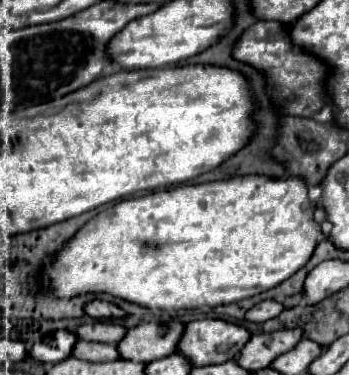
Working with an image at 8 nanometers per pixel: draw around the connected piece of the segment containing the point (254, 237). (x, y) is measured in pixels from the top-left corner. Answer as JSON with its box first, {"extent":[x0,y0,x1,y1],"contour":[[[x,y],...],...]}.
{"extent":[42,175,322,309],"contour":[[[238,175],[238,177],[224,179],[224,181],[210,181],[210,183],[200,183],[200,185],[178,185],[178,187],[166,189],[166,191],[156,191],[156,193],[148,193],[142,197],[126,199],[126,201],[116,203],[114,207],[100,211],[96,217],[92,217],[72,237],[72,241],[56,255],[54,263],[44,271],[42,283],[48,285],[52,291],[56,291],[62,297],[74,297],[80,293],[110,293],[114,297],[122,297],[126,301],[132,301],[132,303],[138,303],[138,305],[150,307],[150,309],[204,309],[204,307],[212,309],[218,305],[238,303],[242,299],[254,297],[258,293],[264,293],[264,291],[284,283],[312,259],[312,253],[314,253],[318,241],[322,239],[322,227],[320,227],[320,221],[316,219],[318,207],[312,203],[310,209],[304,209],[304,203],[310,203],[308,185],[304,183],[304,179],[298,179],[298,177],[274,179],[274,177],[266,177],[266,175]]]}

